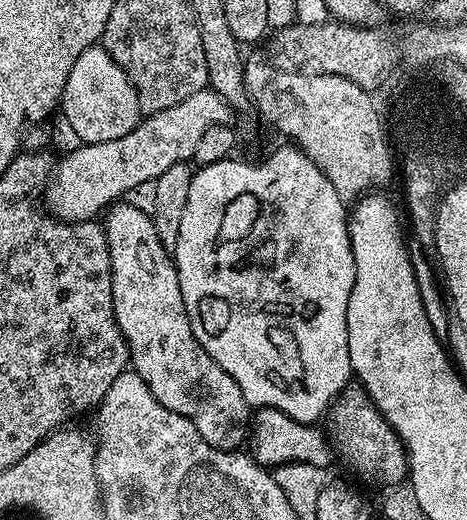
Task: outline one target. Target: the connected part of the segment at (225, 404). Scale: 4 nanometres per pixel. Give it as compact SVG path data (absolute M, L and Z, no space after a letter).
M114 203L109 206L104 214L104 217L106 217L105 221L103 220L103 228L105 238L107 239L107 247L109 248L109 258L111 259L111 299L113 300L113 310L115 311L115 319L119 323L119 331L124 335L125 342L129 348L129 365L132 372L137 373L139 379L143 379L143 383L147 383L151 395L155 395L155 399L159 399L159 403L163 403L163 407L167 407L167 411L175 411L175 415L183 415L187 418L195 427L195 431L199 431L199 435L203 435L203 439L207 439L207 443L211 447L222 449L227 453L240 450L246 444L247 434L250 432L251 407L247 403L247 399L243 399L243 391L239 391L239 383L235 383L235 379L231 379L231 375L227 375L227 371L223 371L223 367L219 367L219 363L215 363L215 359L208 349L205 348L202 338L195 328L195 321L191 316L190 306L189 309L185 306L187 298L185 292L181 290L177 266L173 264L170 250L159 239L159 231L155 229L152 216L146 210L144 213L137 205L121 204L125 203Z

